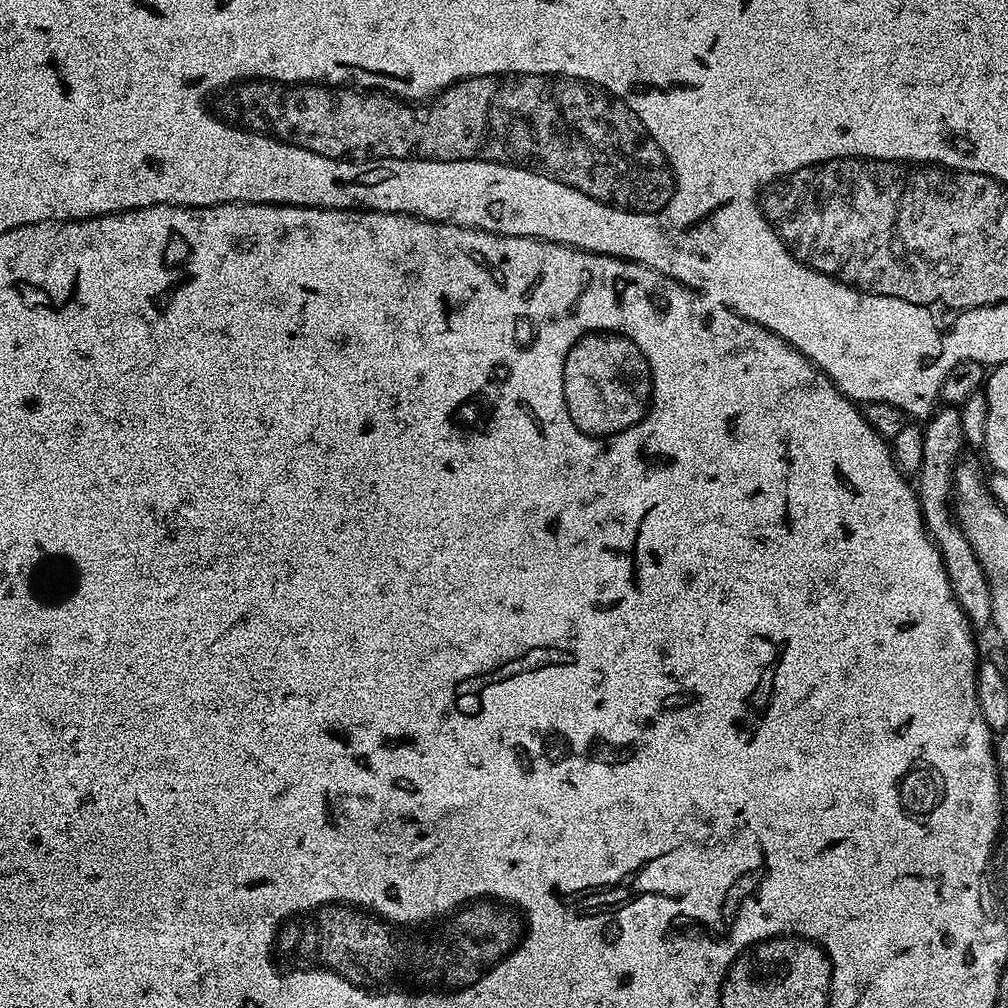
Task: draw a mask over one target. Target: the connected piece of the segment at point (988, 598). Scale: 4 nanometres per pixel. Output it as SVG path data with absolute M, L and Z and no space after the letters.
M940 406L931 416L927 417L922 431L922 462L918 473L918 495L920 497L920 513L924 519L924 526L929 536L940 551L944 560L944 569L956 595L956 601L968 618L969 624L979 626L991 625L992 622L992 591L988 589L988 579L984 568L978 562L966 534L960 529L954 515L954 481L958 476L958 463L956 459L960 451L966 448L962 434L962 418L959 407Z

